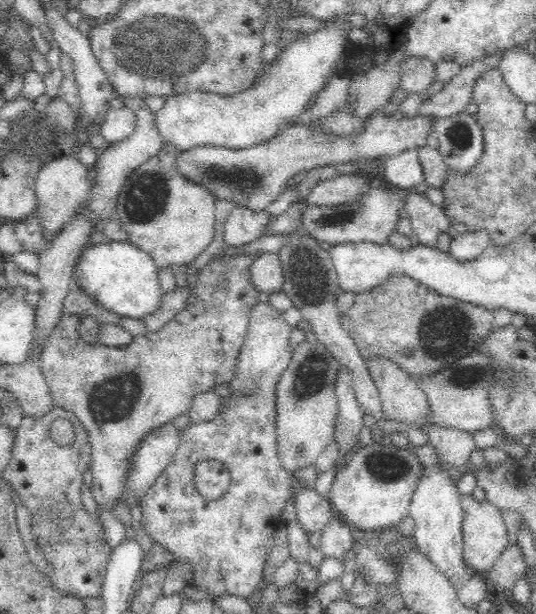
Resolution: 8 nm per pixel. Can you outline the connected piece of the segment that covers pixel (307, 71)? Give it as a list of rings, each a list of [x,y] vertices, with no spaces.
[[[347,17],[333,19],[333,25],[320,31],[315,31],[304,41],[297,41],[284,54],[284,60],[272,66],[271,73],[268,74],[264,85],[253,84],[247,90],[230,97],[199,91],[184,92],[165,97],[163,107],[156,114],[158,131],[162,136],[162,140],[171,142],[173,146],[179,146],[181,150],[185,151],[209,145],[225,148],[249,148],[249,146],[267,142],[275,134],[278,134],[282,127],[287,126],[287,121],[301,114],[301,108],[305,106],[305,100],[317,90],[317,86],[325,78],[329,66],[333,66],[333,62],[337,62],[337,54],[341,54],[345,50],[345,44],[348,40],[346,33],[348,33],[350,27],[348,28],[348,23],[342,24],[342,20],[347,21]]]

